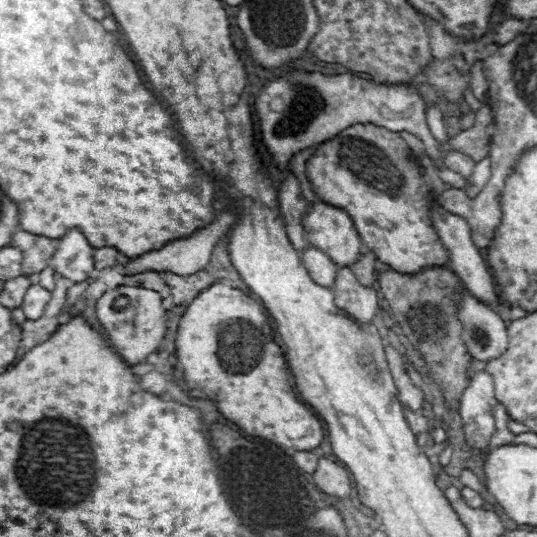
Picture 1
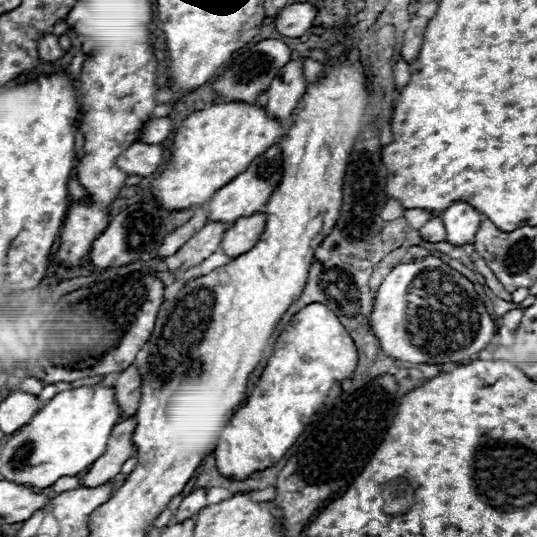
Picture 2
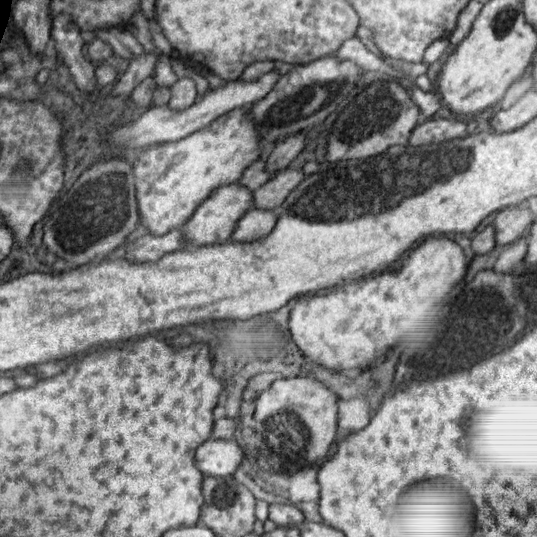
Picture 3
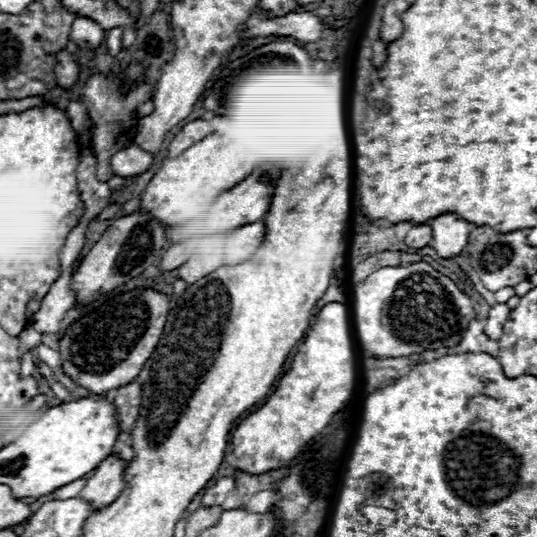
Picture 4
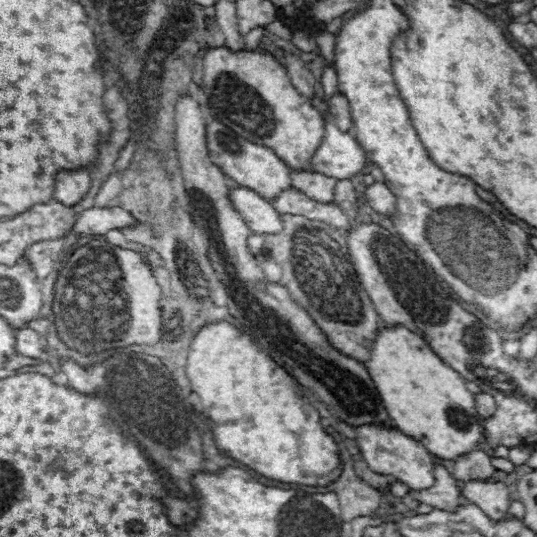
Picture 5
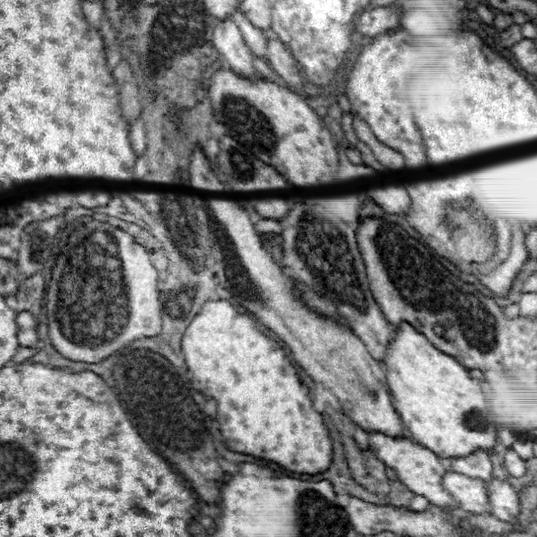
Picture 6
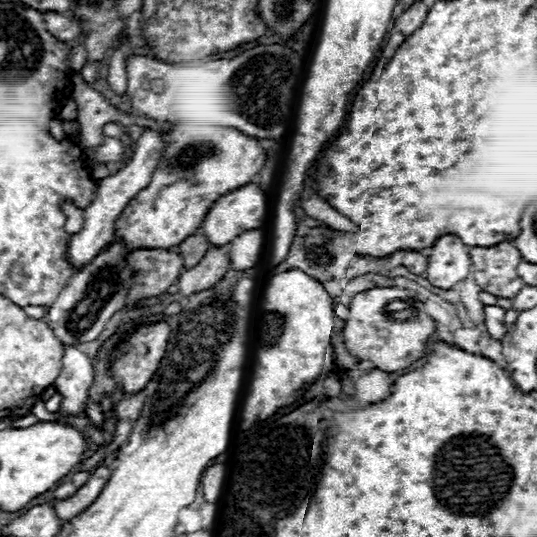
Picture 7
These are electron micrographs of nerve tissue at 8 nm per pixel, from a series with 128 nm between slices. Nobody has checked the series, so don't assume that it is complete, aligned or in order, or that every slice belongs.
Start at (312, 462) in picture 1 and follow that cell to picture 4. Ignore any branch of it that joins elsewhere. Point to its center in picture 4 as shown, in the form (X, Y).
(216, 494)

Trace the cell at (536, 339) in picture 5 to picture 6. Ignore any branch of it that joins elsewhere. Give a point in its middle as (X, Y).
(531, 304)

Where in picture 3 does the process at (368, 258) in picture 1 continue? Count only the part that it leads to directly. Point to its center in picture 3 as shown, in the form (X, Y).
(255, 176)

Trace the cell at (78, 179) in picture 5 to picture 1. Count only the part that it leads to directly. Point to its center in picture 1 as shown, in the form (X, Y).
(74, 259)

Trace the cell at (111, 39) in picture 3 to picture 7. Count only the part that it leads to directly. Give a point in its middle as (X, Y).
(93, 113)

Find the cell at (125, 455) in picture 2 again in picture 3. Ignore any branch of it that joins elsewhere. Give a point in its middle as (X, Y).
(504, 121)

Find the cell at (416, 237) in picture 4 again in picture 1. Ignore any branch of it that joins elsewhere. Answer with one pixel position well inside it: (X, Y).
(105, 258)

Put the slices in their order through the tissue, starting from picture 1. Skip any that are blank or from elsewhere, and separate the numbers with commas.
1, 7, 3, 4, 2, 6, 5

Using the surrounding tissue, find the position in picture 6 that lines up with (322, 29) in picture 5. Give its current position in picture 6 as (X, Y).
(325, 50)

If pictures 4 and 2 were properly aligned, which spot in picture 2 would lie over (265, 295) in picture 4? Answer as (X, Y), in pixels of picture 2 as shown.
(250, 293)

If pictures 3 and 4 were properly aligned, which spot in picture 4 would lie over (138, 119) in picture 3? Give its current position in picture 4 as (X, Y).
(145, 120)

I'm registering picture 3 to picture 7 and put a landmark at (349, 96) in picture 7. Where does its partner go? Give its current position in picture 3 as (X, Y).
(102, 345)

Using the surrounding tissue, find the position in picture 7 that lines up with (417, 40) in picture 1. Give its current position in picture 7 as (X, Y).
(141, 32)

